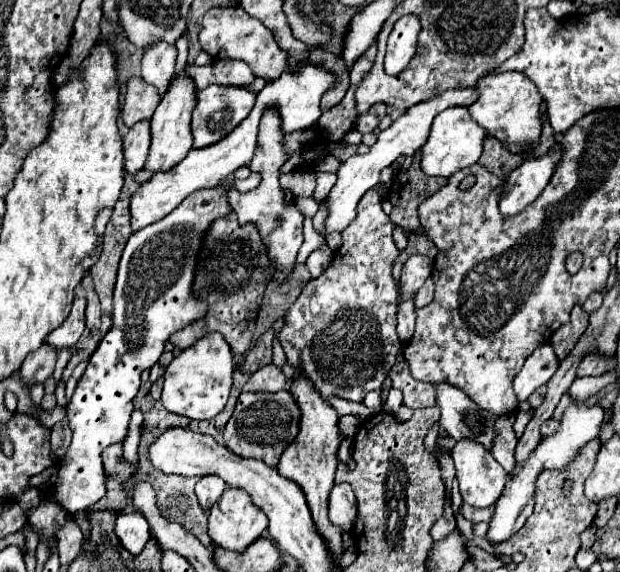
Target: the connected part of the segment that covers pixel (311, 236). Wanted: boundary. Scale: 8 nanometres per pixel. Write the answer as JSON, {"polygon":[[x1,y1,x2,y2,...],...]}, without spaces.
{"polygon":[[306,217,304,219,304,242,298,251,296,262,300,263,300,265,304,265,306,257,314,250,322,247,324,243,326,243,325,239,314,231,312,219]]}

